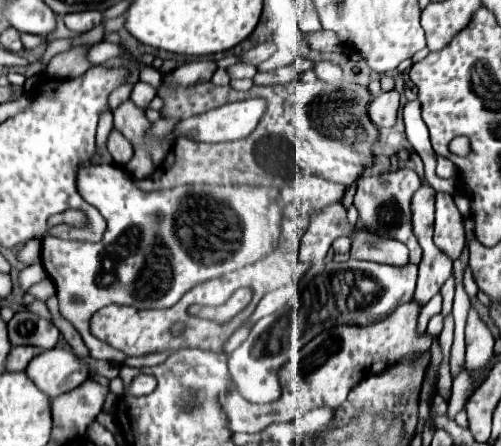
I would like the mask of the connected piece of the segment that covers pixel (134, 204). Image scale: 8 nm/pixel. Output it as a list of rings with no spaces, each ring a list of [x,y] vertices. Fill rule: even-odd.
[[[86,165],[78,167],[78,193],[84,201],[92,203],[102,217],[108,221],[106,233],[100,243],[86,243],[86,241],[64,241],[52,235],[46,235],[42,241],[42,265],[46,273],[52,277],[58,295],[58,309],[60,315],[74,325],[80,333],[84,345],[90,351],[90,357],[104,359],[110,363],[122,363],[126,355],[100,339],[96,339],[90,329],[90,317],[106,305],[122,303],[136,309],[164,309],[172,307],[188,289],[198,283],[204,283],[214,277],[222,277],[228,271],[236,271],[246,263],[254,263],[264,257],[278,237],[282,209],[270,199],[262,199],[266,193],[260,187],[246,187],[246,185],[232,185],[232,187],[210,187],[210,185],[182,185],[174,189],[162,191],[140,191],[130,183],[130,175],[116,165]],[[78,297],[80,301],[72,301]]]

